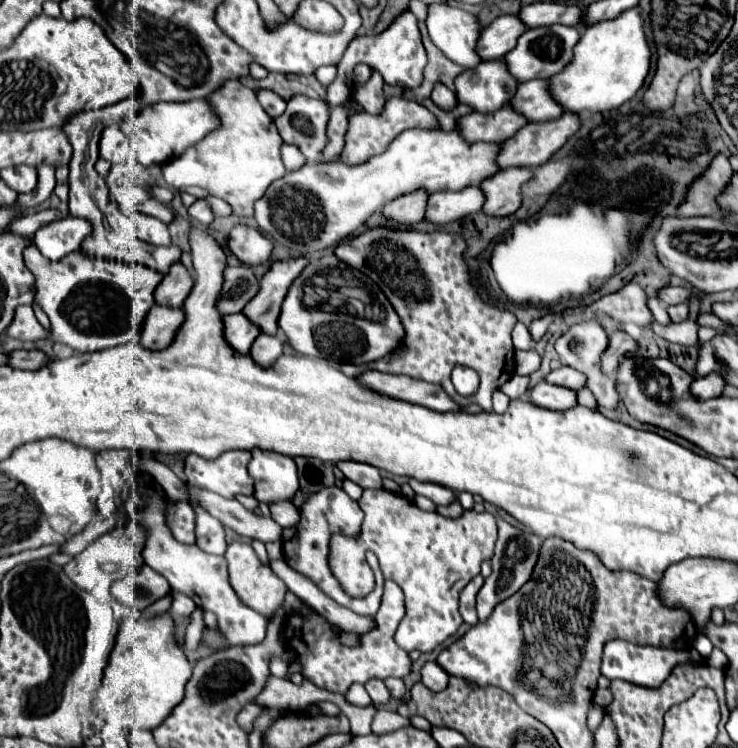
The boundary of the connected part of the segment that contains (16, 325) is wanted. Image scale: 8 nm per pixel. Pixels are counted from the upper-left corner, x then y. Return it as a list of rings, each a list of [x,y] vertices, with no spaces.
[[[18,306],[16,308],[16,316],[12,320],[12,324],[6,330],[8,336],[16,338],[16,340],[40,340],[48,336],[48,330],[44,330],[40,326],[40,322],[34,316],[32,306]]]

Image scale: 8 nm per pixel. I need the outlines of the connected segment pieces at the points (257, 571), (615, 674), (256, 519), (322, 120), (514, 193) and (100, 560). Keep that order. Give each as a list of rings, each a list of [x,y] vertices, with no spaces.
[[[244,542],[228,544],[226,562],[228,562],[228,572],[230,572],[232,588],[236,590],[236,594],[240,594],[240,600],[248,602],[248,606],[252,606],[252,610],[256,610],[258,614],[264,614],[266,618],[270,618],[284,602],[286,584],[270,570],[270,566],[264,566],[258,560],[258,556],[254,554],[250,544],[244,544]]]
[[[610,640],[604,646],[604,654],[602,654],[602,676],[606,676],[608,680],[620,678],[632,684],[640,684],[640,686],[650,686],[650,688],[658,688],[668,674],[672,672],[674,666],[678,664],[688,664],[688,662],[700,662],[700,654],[694,650],[694,654],[690,650],[674,650],[674,648],[650,648],[650,646],[638,646],[638,644],[630,644],[626,640]]]
[[[194,486],[190,488],[190,502],[202,502],[202,506],[206,510],[210,510],[210,514],[214,518],[218,518],[224,526],[232,528],[234,532],[238,532],[240,536],[248,536],[252,540],[260,540],[260,542],[274,542],[282,538],[282,526],[276,524],[272,518],[264,518],[258,516],[250,510],[246,510],[238,500],[228,500],[216,494],[210,494],[208,490],[200,490]]]
[[[296,94],[288,100],[284,114],[274,118],[274,122],[286,144],[298,146],[306,158],[318,158],[318,152],[326,146],[328,114],[324,100]]]
[[[506,168],[496,176],[488,178],[488,182],[480,184],[484,190],[484,206],[482,212],[488,216],[510,216],[520,208],[520,186],[532,178],[532,170],[528,168]]]
[[[138,524],[114,528],[112,532],[106,532],[100,538],[96,538],[84,552],[74,556],[74,560],[64,566],[64,572],[82,590],[90,592],[96,586],[102,586],[108,590],[114,580],[124,578],[126,574],[132,574],[142,568],[142,564],[144,564],[142,550],[144,550],[144,530],[140,530]]]

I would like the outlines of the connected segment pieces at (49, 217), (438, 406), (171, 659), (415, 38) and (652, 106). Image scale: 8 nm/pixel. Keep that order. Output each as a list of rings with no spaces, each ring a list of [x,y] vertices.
[[[42,210],[42,212],[38,212],[38,214],[22,216],[22,218],[14,220],[14,222],[8,226],[8,230],[16,232],[16,234],[20,234],[20,236],[32,238],[34,232],[36,232],[40,226],[44,226],[44,224],[48,224],[48,222],[60,218],[60,216],[62,216],[62,214],[60,214],[58,210]]]
[[[364,370],[356,376],[358,382],[370,390],[380,390],[390,398],[404,398],[404,402],[416,402],[418,406],[428,406],[436,412],[456,412],[458,404],[448,398],[448,394],[430,382],[416,380],[410,376],[398,376],[378,370]]]
[[[166,612],[154,620],[128,620],[120,626],[116,646],[104,670],[100,688],[94,694],[92,708],[102,720],[116,718],[122,728],[154,730],[164,722],[172,708],[184,698],[184,684],[192,666],[184,652],[172,642],[172,614]]]
[[[404,10],[402,14],[398,14],[394,18],[394,22],[380,34],[368,34],[368,36],[356,36],[344,58],[340,60],[338,64],[338,78],[328,86],[326,90],[326,102],[330,108],[336,108],[340,106],[340,102],[344,102],[350,94],[350,78],[352,78],[352,70],[354,66],[358,64],[368,64],[372,68],[376,68],[384,82],[388,84],[398,84],[398,86],[404,86],[404,88],[416,88],[420,86],[422,82],[422,72],[424,72],[424,66],[426,66],[426,48],[422,44],[422,36],[420,36],[420,30],[418,30],[418,24],[416,24],[416,16],[410,12],[410,10]]]
[[[660,42],[658,56],[660,58],[656,62],[656,74],[642,98],[642,104],[652,112],[664,112],[672,106],[676,96],[676,84],[684,74],[688,74],[688,58],[668,50],[664,42]]]

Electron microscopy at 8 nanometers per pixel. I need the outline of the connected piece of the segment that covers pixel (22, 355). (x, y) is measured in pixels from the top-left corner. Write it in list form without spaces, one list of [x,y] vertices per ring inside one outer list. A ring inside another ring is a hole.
[[[14,350],[8,352],[8,366],[20,368],[20,370],[38,370],[38,366],[44,366],[46,356],[40,350]]]

